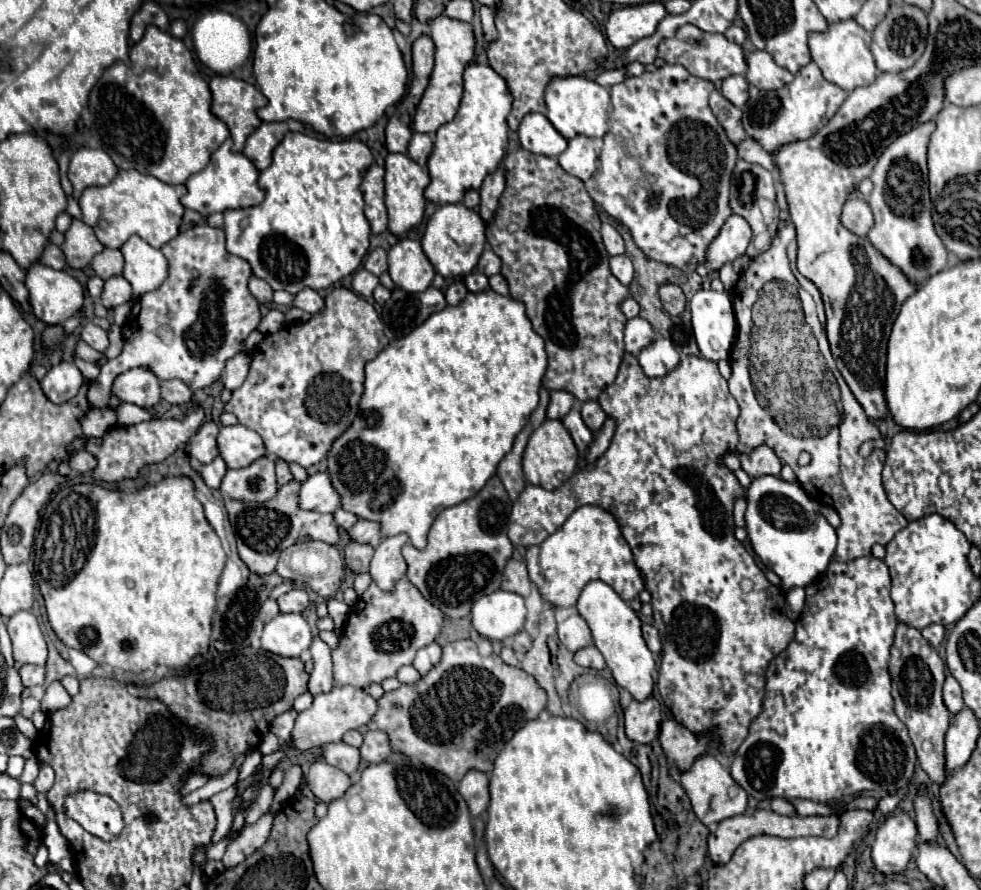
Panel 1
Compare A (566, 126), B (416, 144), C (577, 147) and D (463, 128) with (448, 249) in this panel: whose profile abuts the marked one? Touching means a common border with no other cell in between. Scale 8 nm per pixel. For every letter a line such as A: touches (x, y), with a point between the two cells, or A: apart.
A: apart
B: apart
C: apart
D: touches (448, 203)

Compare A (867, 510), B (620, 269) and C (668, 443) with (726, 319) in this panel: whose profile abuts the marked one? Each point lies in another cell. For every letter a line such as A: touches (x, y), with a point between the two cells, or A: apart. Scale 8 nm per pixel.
A: touches (735, 323)
B: apart
C: touches (708, 359)

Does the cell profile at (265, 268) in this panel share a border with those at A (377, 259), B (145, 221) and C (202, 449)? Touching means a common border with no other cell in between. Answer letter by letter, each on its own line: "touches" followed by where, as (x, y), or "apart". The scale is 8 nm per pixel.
A: touches (364, 258)
B: apart
C: apart

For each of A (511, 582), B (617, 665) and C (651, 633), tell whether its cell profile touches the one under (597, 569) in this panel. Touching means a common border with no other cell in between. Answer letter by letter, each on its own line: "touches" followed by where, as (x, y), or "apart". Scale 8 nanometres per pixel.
A: touches (528, 572)
B: touches (605, 583)
C: apart

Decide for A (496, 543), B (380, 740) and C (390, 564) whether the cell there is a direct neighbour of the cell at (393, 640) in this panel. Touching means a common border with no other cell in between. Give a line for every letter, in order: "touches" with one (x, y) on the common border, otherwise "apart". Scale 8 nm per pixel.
A: touches (425, 597)
B: apart
C: touches (384, 589)

